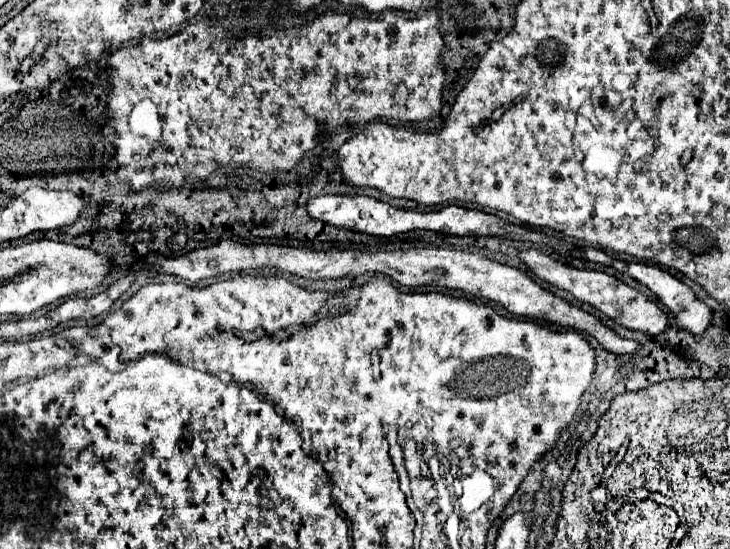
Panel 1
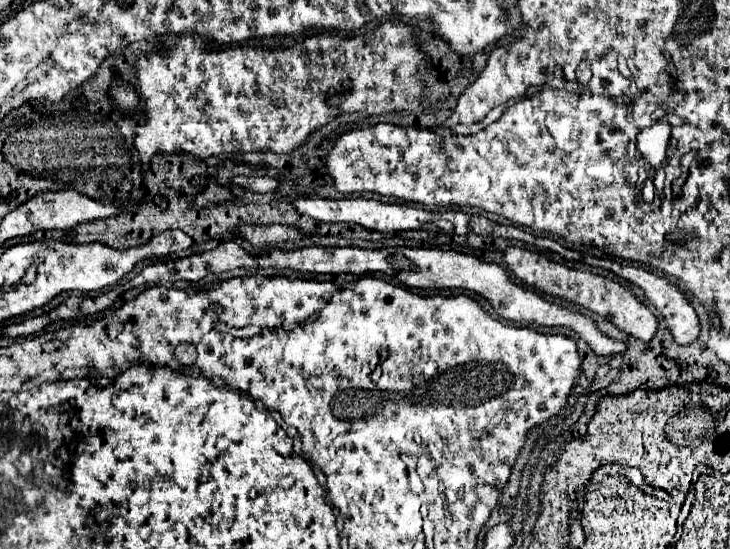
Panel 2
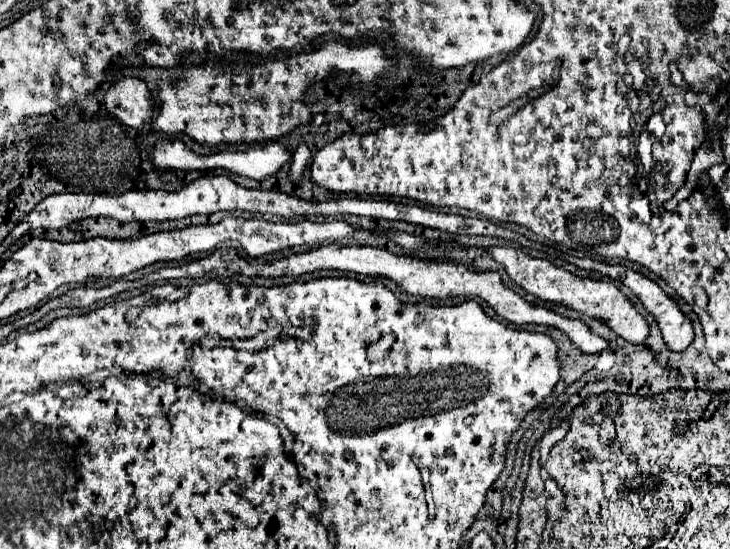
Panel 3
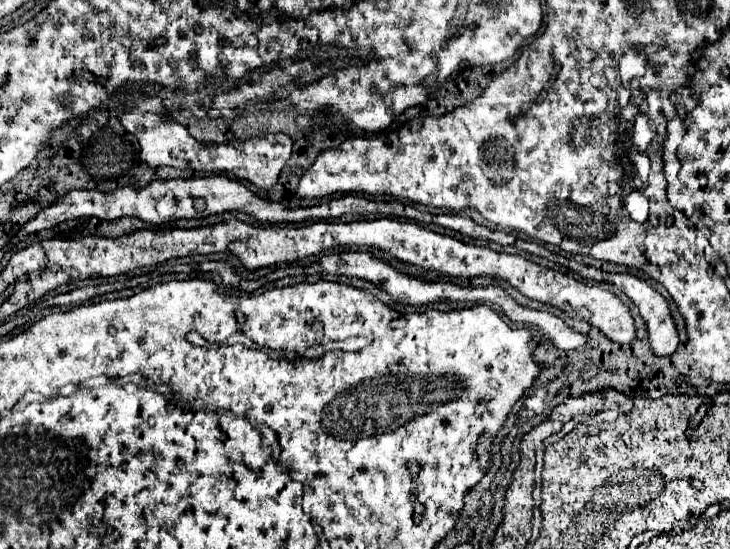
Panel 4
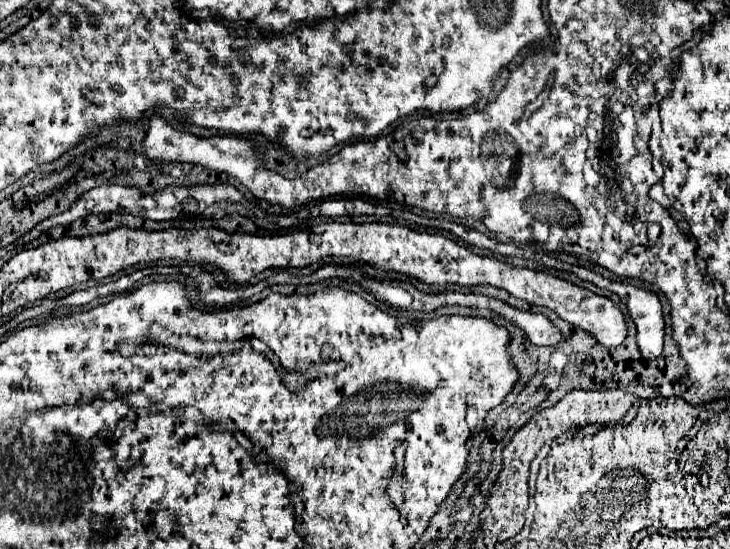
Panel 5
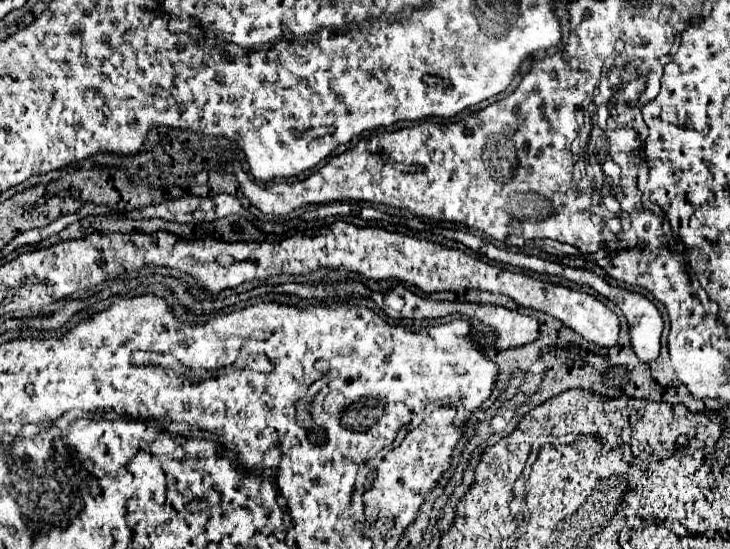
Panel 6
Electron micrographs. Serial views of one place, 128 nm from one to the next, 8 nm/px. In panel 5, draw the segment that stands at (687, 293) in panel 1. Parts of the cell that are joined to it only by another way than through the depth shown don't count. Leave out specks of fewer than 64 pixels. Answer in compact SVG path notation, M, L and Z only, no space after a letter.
M576 266L574 268L576 276L586 280L586 282L592 282L600 288L606 288L614 294L618 294L618 298L626 304L628 312L630 312L630 318L634 320L636 328L638 328L638 334L636 334L636 342L638 342L638 348L642 352L642 358L644 360L652 360L652 358L658 358L662 354L662 346L664 346L664 318L662 318L662 306L660 306L660 300L656 294L648 292L648 290L642 290L642 288L636 288L632 284L626 284L626 282L612 282L612 280L606 280L602 278L600 274L588 270L588 268L580 268Z

